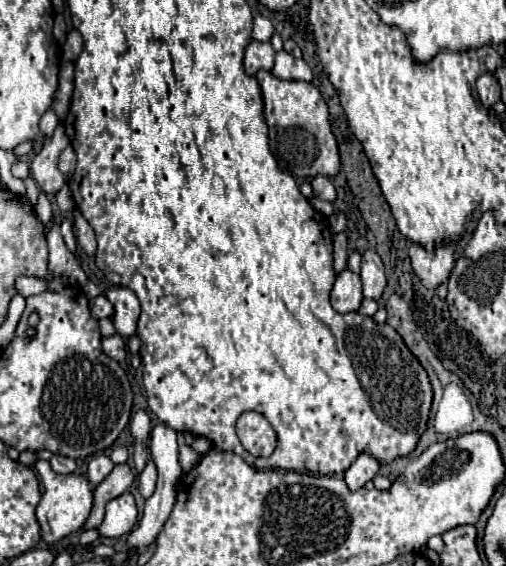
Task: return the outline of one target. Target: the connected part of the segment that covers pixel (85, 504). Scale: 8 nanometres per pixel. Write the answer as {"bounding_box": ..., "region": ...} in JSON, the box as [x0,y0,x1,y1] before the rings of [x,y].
{"bounding_box":[36,461,94,543],"region":[[[36,461],[36,471],[40,475],[40,481],[44,483],[44,495],[36,507],[36,517],[42,527],[42,539],[48,543],[56,543],[70,535],[72,531],[80,529],[84,521],[90,517],[94,491],[90,487],[90,481],[86,475],[70,473],[70,475],[58,475],[52,471],[48,461]]]}

